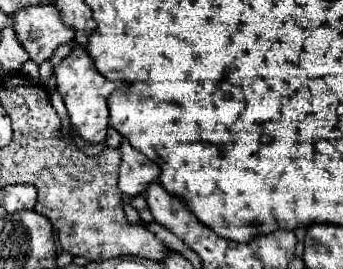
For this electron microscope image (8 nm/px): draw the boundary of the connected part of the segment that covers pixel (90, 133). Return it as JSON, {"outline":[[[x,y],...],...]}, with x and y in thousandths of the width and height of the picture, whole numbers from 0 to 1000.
{"outline":[[[213,175],[213,190],[166,242],[160,279],[166,279],[166,338],[178,346],[178,361],[184,361],[184,375],[190,375],[190,398],[195,398],[195,420],[201,420],[201,450],[207,450],[213,487],[219,487],[236,517],[248,517],[254,532],[271,532],[271,539],[306,524],[312,457],[318,457],[312,368],[318,368],[318,353],[324,353],[335,331],[353,331],[353,323],[370,316],[370,309],[359,309],[359,301],[318,301],[312,286],[300,286],[300,279],[283,264],[277,234],[265,227],[259,197],[254,197],[242,175]]]}

